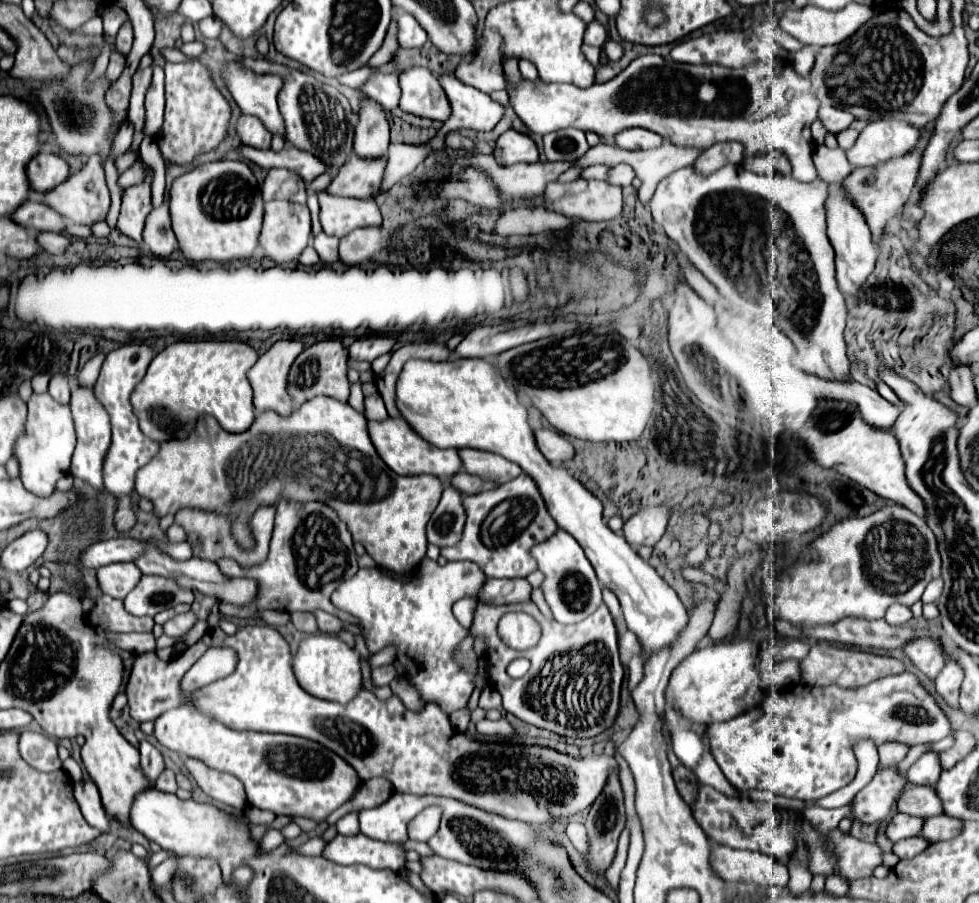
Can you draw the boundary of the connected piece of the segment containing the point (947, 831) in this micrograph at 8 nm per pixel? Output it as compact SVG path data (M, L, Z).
M932 816L928 820L924 820L922 832L920 836L924 836L928 842L938 842L938 840L950 840L952 836L956 836L956 832L960 830L960 820L952 820L950 816Z

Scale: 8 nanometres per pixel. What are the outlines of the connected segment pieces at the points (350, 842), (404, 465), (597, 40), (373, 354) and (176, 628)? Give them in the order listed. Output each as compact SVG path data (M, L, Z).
M338 834L326 846L324 858L336 864L366 864L370 868L390 868L394 872L400 872L406 864L406 850L402 844L372 840L364 834Z
M386 418L380 422L368 420L368 434L378 452L378 456L388 464L396 474L412 476L412 474L432 474L438 478L448 478L460 472L460 456L456 456L456 448L436 448L416 436L416 432L402 418Z
M594 22L590 26L587 25L584 42L586 44L592 44L592 46L602 46L606 42L606 28Z
M366 336L366 338L360 338L356 340L348 352L350 352L350 358L354 360L376 360L378 356L390 352L396 344L396 338L392 336Z
M186 612L186 614L176 614L176 618L168 620L164 624L164 634L172 636L172 638L180 638L184 634L190 632L190 628L196 624L196 614L194 612Z

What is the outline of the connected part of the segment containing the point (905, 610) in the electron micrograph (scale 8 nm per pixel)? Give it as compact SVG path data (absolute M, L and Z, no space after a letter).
M892 604L892 608L888 608L886 614L884 614L884 620L886 620L888 624L892 624L892 626L902 626L902 624L906 624L910 618L912 618L910 608L908 608L908 606L902 606L902 604Z

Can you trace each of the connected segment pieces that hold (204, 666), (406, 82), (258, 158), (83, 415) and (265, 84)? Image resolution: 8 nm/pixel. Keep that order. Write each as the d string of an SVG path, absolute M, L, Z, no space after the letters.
M210 648L204 656L188 670L186 678L182 680L182 686L186 690L194 690L198 686L210 684L212 680L224 678L234 672L238 662L236 652L230 648Z
M408 68L400 74L402 100L400 108L408 114L440 120L444 122L450 116L450 104L444 96L444 90L438 78L428 68Z
M242 146L242 154L246 158L250 158L252 162L256 162L258 166L266 168L266 170L270 170L270 168L288 168L288 170L294 170L306 182L312 182L314 178L318 178L320 174L328 172L328 168L330 168L320 158L316 158L314 154L298 150L294 146L284 146L284 150L280 150L280 152Z
M72 384L72 400L70 400L70 408L72 408L72 418L74 418L74 430L76 430L76 450L72 456L72 466L70 466L70 474L74 478L80 478L88 484L92 484L94 488L102 490L102 464L104 464L104 456L108 452L110 446L110 416L104 410L104 406L100 406L100 402L94 396L92 388L84 388L78 384Z
M228 64L224 68L224 80L240 110L262 120L272 134L282 136L286 142L284 120L276 102L282 80L270 74L254 74L240 64Z

